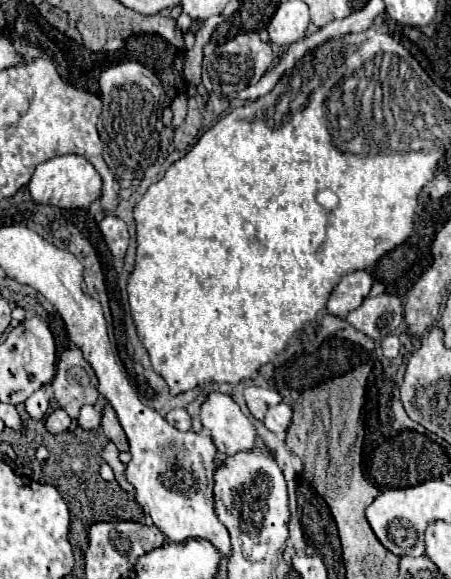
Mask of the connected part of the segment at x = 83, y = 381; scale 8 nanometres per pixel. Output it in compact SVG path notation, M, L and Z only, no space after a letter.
M75 347L75 349L67 349L67 351L63 351L63 353L59 355L57 373L55 373L53 381L51 381L49 385L43 385L39 391L35 391L35 393L25 401L27 413L29 413L33 419L41 421L41 419L45 417L45 411L43 411L43 413L37 413L37 407L39 407L39 409L47 409L49 399L55 399L55 401L61 405L61 409L65 409L65 413L67 413L71 419L77 419L77 417L79 417L79 409L81 409L83 405L93 405L93 403L97 401L99 397L97 385L98 380L95 379L95 375L93 375L93 387L91 387L91 365L83 359L81 349L77 349L77 347Z

